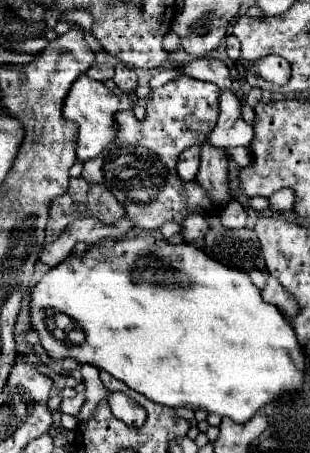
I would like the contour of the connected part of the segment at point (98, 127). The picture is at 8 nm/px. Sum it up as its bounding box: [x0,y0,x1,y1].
[63,75,119,161]

